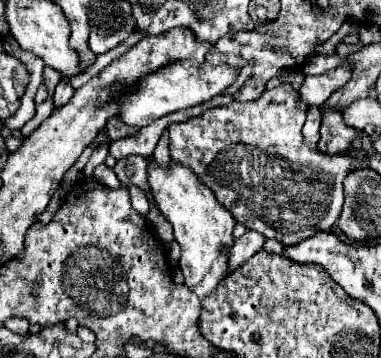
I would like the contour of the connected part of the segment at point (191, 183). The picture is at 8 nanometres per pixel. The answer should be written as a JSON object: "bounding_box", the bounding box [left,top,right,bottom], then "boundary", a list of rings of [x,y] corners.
{"bounding_box":[147,159,235,299],"boundary":[[[149,159],[147,183],[155,193],[155,201],[163,215],[171,221],[175,239],[181,247],[179,269],[185,275],[185,285],[199,297],[205,299],[217,289],[223,277],[231,275],[229,269],[229,249],[235,243],[233,229],[235,221],[229,209],[225,209],[213,195],[213,191],[199,181],[199,177],[177,163],[171,163],[171,169],[161,169],[153,159]]]}

